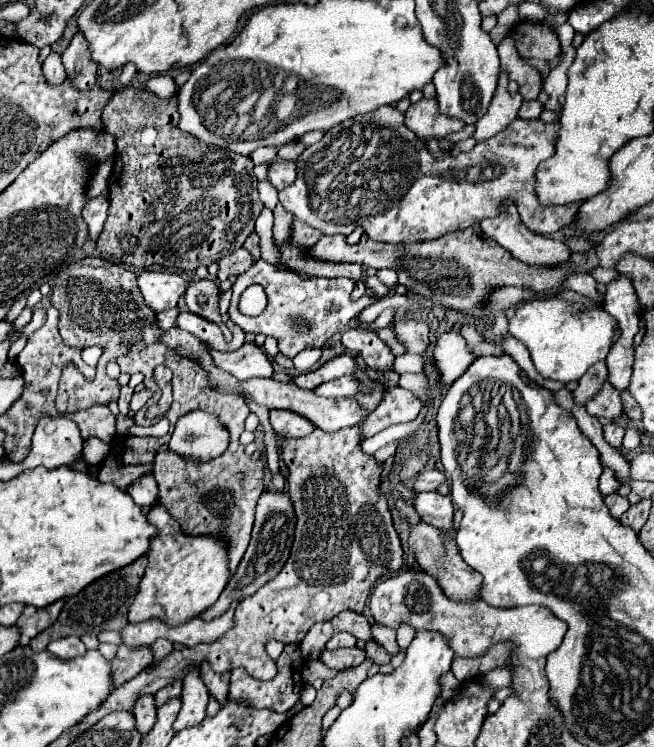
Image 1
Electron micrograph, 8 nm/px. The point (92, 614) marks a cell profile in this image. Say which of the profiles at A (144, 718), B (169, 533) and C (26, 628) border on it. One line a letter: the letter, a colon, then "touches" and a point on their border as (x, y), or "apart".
A: apart
B: touches (139, 587)
C: touches (51, 625)

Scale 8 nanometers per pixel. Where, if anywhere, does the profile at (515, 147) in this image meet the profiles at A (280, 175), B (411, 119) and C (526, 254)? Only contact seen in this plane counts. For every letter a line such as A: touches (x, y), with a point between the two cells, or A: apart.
A: touches (295, 177)
B: touches (411, 130)
C: touches (519, 218)

